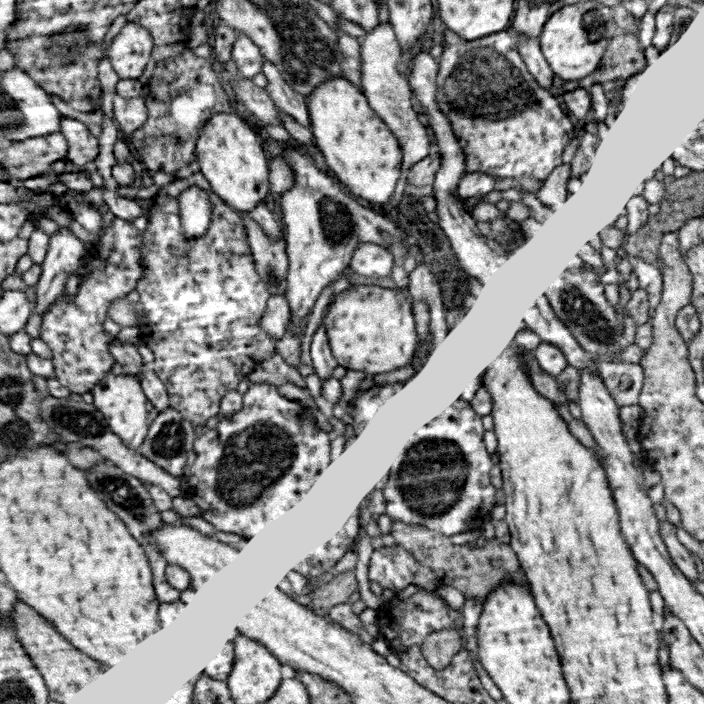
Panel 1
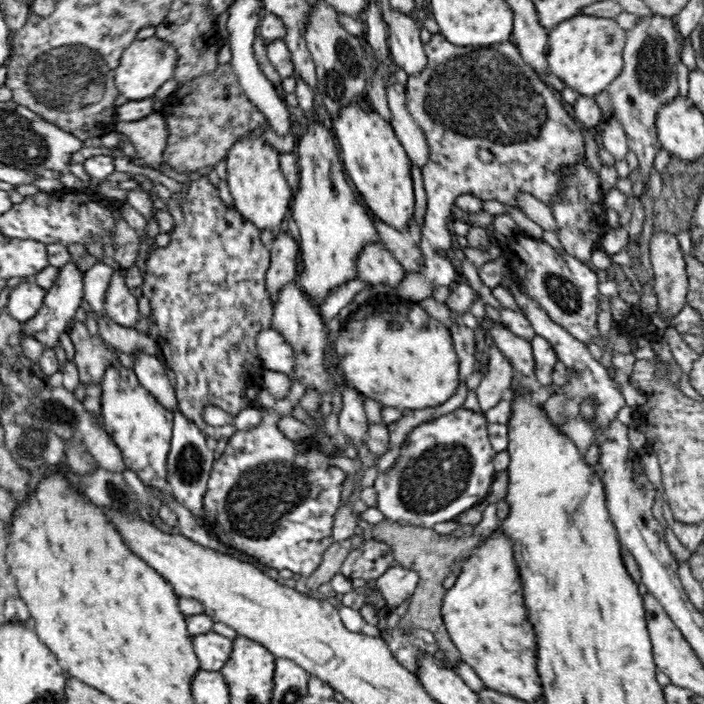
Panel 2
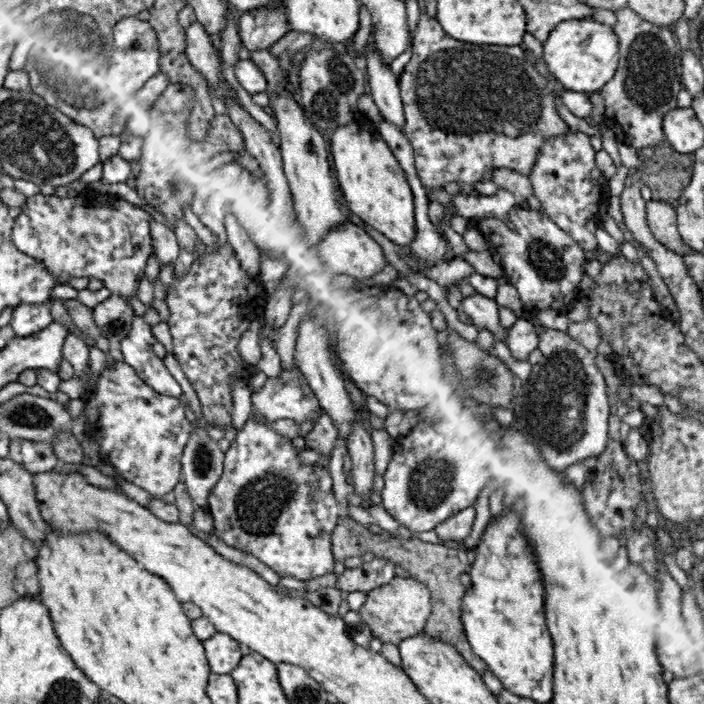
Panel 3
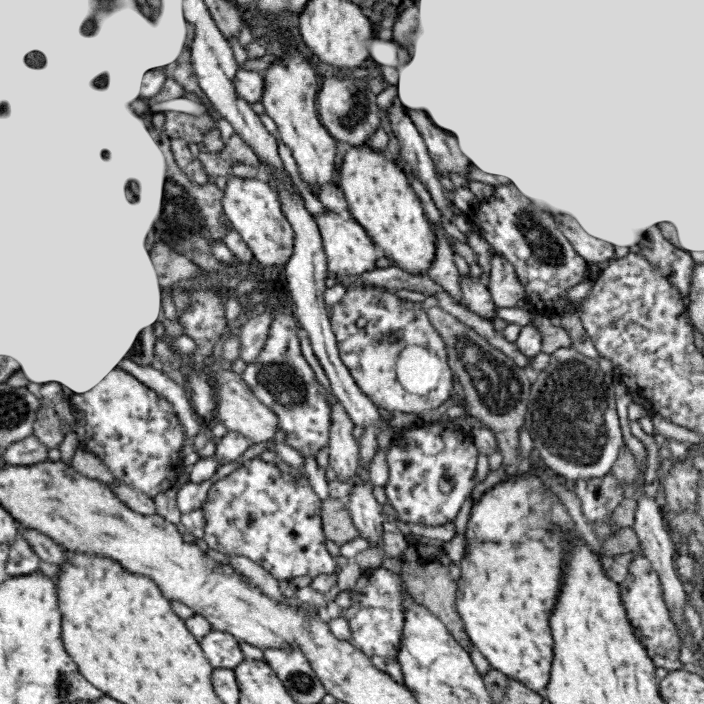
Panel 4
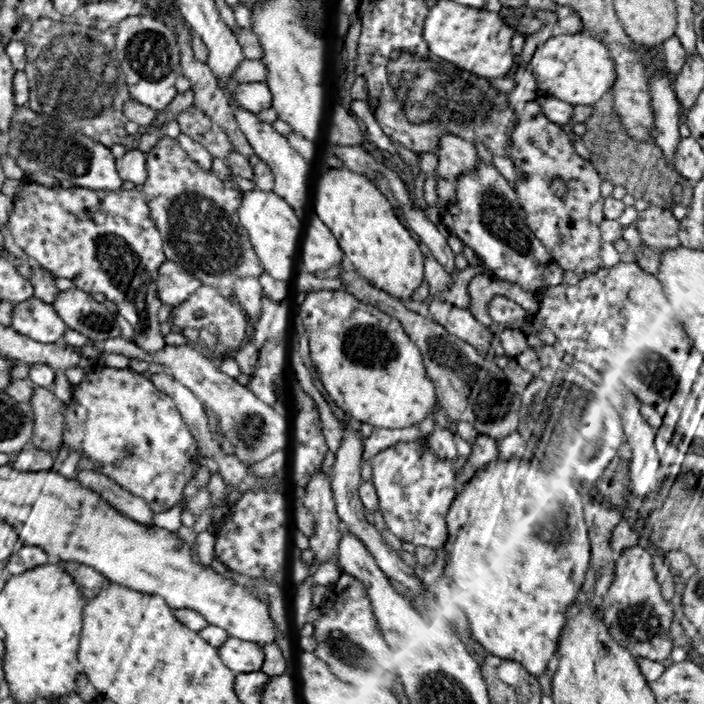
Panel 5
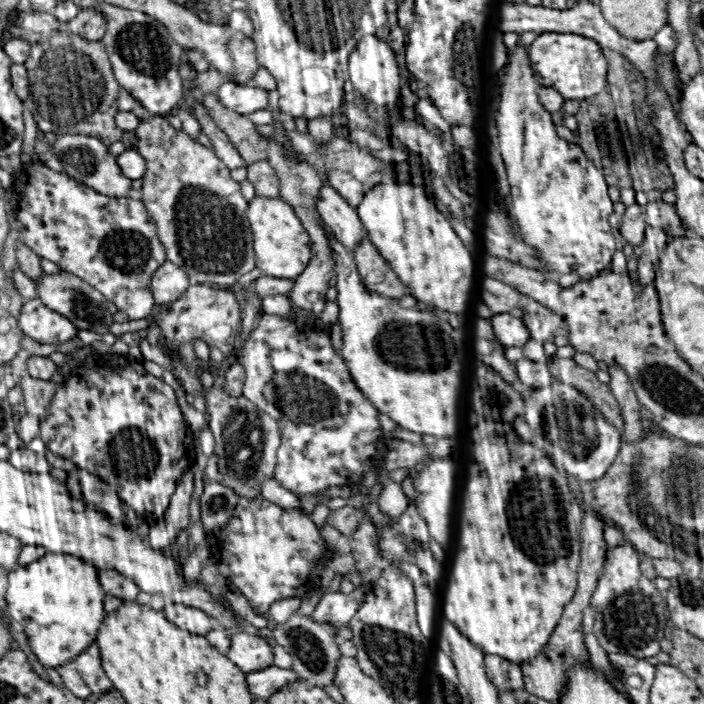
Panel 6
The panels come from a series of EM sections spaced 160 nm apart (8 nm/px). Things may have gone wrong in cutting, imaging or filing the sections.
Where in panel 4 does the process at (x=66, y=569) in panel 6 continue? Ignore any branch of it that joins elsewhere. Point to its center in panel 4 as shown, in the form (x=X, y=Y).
(x=27, y=674)

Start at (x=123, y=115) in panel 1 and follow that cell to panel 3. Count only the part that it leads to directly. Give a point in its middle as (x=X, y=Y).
(x=159, y=182)

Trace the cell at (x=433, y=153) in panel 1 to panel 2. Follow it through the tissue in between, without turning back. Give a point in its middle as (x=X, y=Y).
(x=464, y=100)

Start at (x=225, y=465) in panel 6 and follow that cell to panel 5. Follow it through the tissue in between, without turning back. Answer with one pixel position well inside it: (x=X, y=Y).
(x=255, y=430)

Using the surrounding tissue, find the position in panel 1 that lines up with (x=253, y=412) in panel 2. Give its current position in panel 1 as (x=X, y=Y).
(x=241, y=384)

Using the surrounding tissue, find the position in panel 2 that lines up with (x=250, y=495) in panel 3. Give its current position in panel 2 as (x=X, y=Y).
(x=244, y=501)

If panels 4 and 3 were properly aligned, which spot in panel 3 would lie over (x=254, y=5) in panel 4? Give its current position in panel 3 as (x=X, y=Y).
(x=247, y=0)

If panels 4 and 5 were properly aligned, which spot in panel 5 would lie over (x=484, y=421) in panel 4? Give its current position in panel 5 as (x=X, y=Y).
(x=467, y=426)

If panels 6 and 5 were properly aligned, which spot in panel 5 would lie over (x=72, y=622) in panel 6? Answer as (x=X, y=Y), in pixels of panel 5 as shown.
(x=65, y=626)

